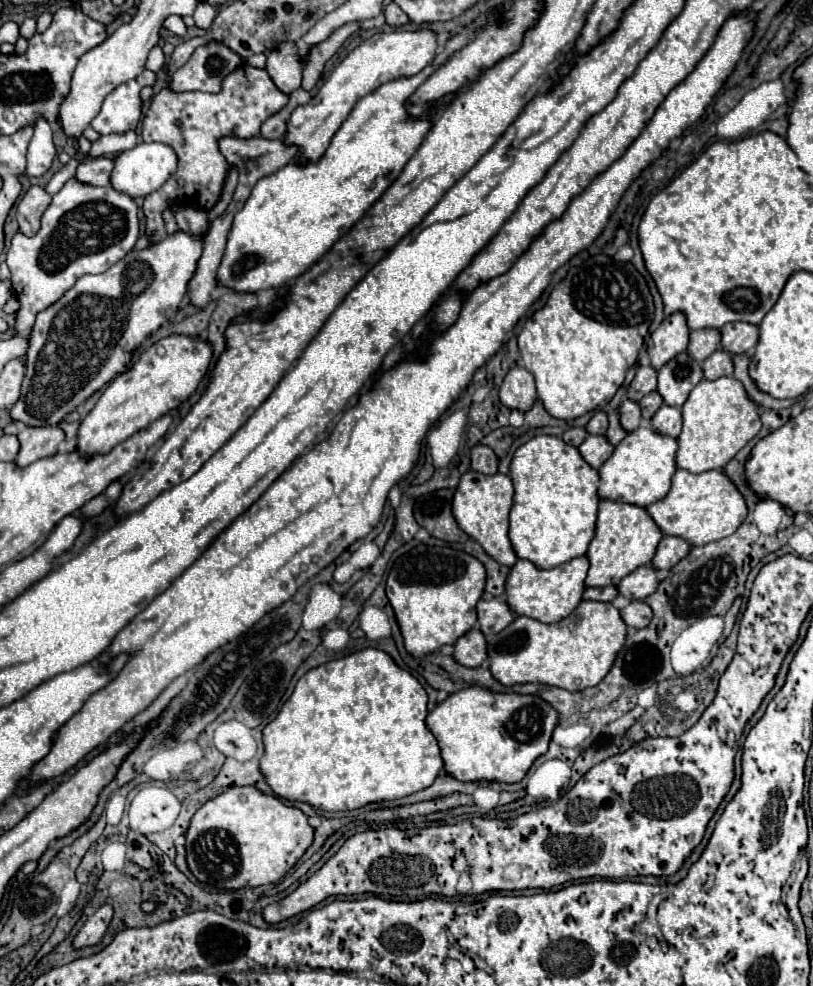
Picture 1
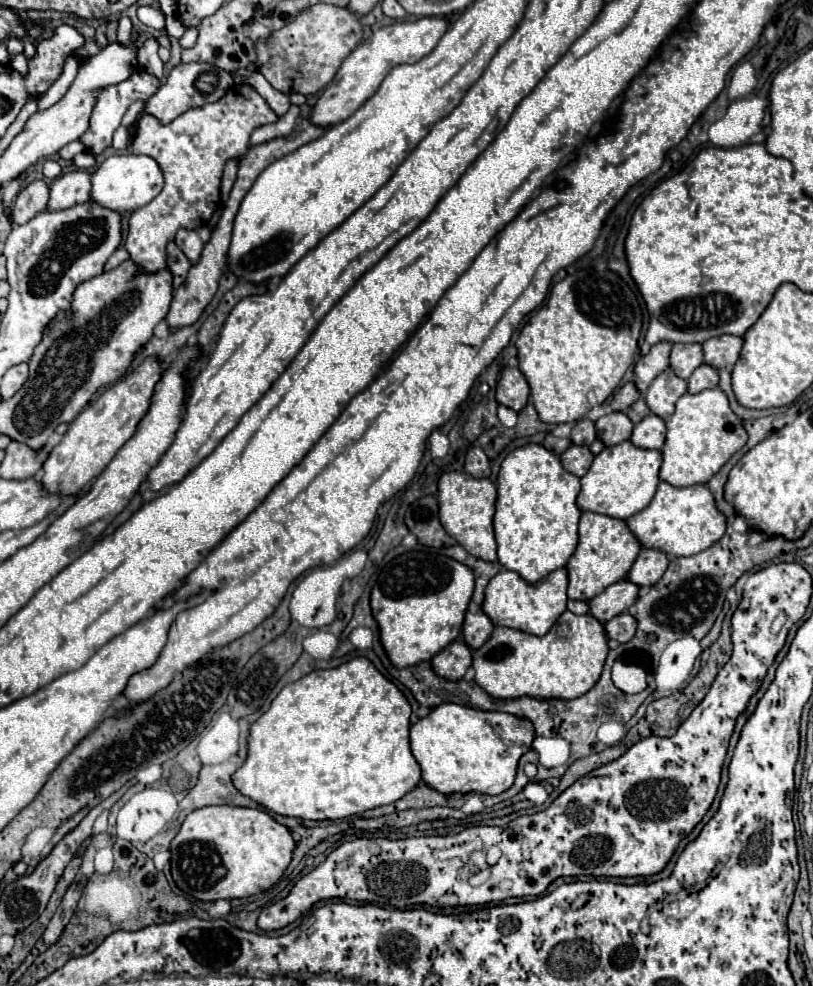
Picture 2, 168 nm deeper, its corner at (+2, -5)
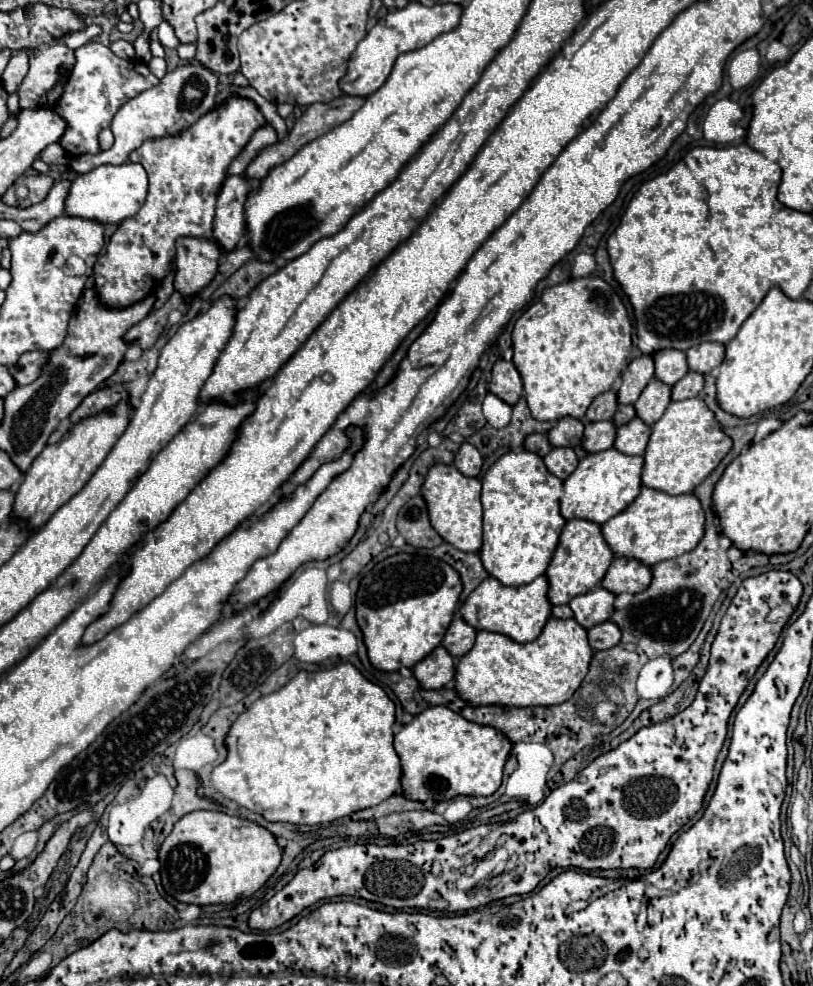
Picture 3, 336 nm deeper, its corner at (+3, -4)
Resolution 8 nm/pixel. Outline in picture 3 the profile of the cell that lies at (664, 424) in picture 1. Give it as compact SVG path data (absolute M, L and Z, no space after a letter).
M635 418L617 430L617 440L613 446L623 454L631 454L631 456L639 454L641 456L647 448L649 436L651 436L651 426L639 418Z

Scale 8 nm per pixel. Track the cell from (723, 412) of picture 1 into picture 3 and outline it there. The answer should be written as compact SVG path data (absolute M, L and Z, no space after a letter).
M695 396L691 400L675 400L665 410L663 418L653 424L653 432L645 450L643 486L663 490L667 494L687 494L693 492L727 456L733 440L725 434L723 426L717 422L713 410L703 398Z

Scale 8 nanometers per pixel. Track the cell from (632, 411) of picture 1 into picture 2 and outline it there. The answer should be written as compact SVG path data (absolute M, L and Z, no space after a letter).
M608 413L604 417L600 417L596 421L596 437L606 445L618 445L622 441L626 441L632 435L632 421L628 421L628 417L624 413Z

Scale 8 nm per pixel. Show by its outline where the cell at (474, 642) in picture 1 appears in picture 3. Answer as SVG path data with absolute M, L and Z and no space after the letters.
M439 646L413 668L413 674L417 676L423 688L437 690L443 688L449 680L453 680L455 660L443 646Z

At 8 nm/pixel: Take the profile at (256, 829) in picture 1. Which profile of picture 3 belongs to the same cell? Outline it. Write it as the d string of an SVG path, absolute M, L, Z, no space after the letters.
M219 810L189 812L175 824L173 832L159 848L163 888L167 894L185 904L229 904L255 894L275 874L277 866L281 864L281 854L283 850L279 848L275 836L253 820L229 816Z

